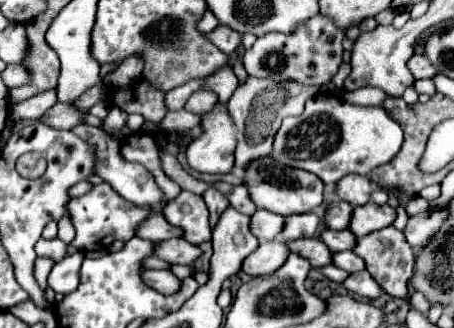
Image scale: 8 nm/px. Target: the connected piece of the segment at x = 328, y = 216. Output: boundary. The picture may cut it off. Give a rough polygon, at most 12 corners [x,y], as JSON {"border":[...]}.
{"border":[[341,200],[325,206],[323,224],[345,230],[353,206]]}

